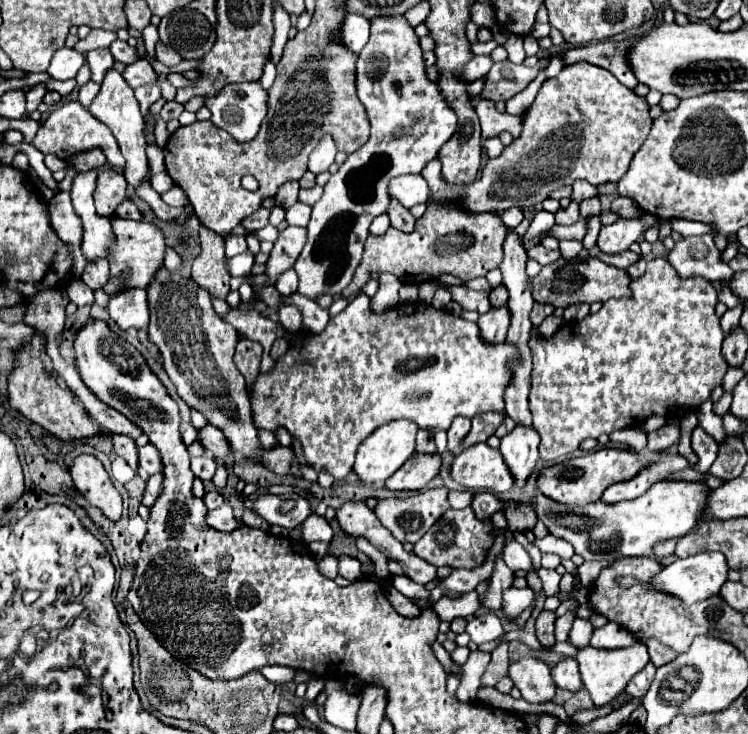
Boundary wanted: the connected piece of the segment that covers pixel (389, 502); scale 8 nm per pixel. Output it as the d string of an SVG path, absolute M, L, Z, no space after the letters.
M439 487L439 489L429 489L429 491L419 491L411 497L389 497L389 499L381 499L375 507L375 515L377 519L393 533L393 537L397 537L401 543L415 543L423 537L423 533L429 531L429 527L437 521L437 517L441 517L447 509L449 509L449 501L447 501L447 487Z

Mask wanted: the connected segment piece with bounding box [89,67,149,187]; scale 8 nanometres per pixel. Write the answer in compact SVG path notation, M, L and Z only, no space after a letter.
M109 69L109 73L105 73L105 79L101 83L101 91L99 95L93 99L93 103L89 105L89 111L93 113L93 117L97 117L101 123L105 123L111 133L115 135L121 153L127 161L125 165L125 179L129 185L139 185L149 169L147 169L147 157L145 157L145 135L143 135L143 115L139 109L139 101L135 99L135 91L129 87L129 83L121 77L121 73L117 69Z

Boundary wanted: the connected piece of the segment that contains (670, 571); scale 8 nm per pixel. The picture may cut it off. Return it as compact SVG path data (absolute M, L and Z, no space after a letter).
M709 551L709 553L697 553L685 559L675 559L671 565L665 567L665 571L661 571L655 579L653 585L661 591L667 591L679 599L685 601L685 605L703 601L711 595L717 595L721 585L727 581L727 571L729 565L725 561L725 555L721 551Z

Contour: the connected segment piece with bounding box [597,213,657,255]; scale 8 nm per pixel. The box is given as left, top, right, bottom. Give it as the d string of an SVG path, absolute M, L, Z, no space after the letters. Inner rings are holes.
M643 215L639 219L619 219L613 225L605 225L599 233L597 245L603 253L615 255L621 251L627 251L631 243L635 243L651 225L657 223L657 217Z

